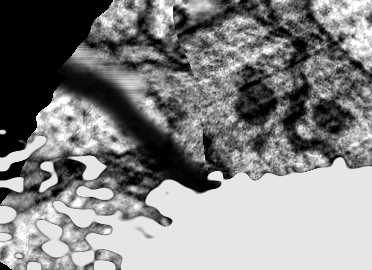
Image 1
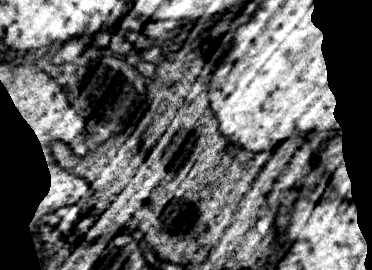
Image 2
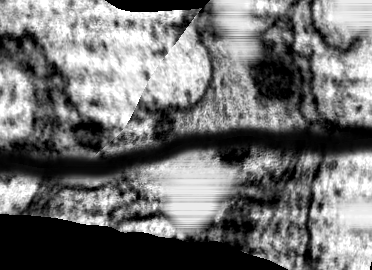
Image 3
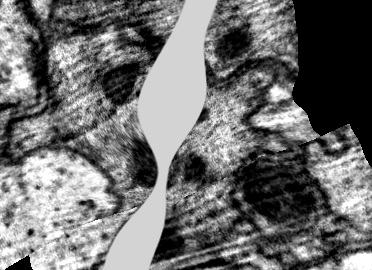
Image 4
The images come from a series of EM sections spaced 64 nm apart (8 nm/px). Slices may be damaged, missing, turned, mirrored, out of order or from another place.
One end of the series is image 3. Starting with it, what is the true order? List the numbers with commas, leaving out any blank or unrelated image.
3, 2, 4, 1

